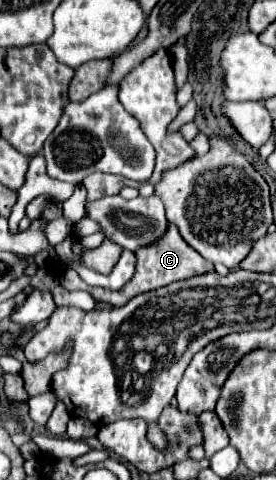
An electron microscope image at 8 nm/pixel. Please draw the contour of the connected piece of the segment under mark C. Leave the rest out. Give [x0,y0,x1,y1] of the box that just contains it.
[73,223,213,307]

